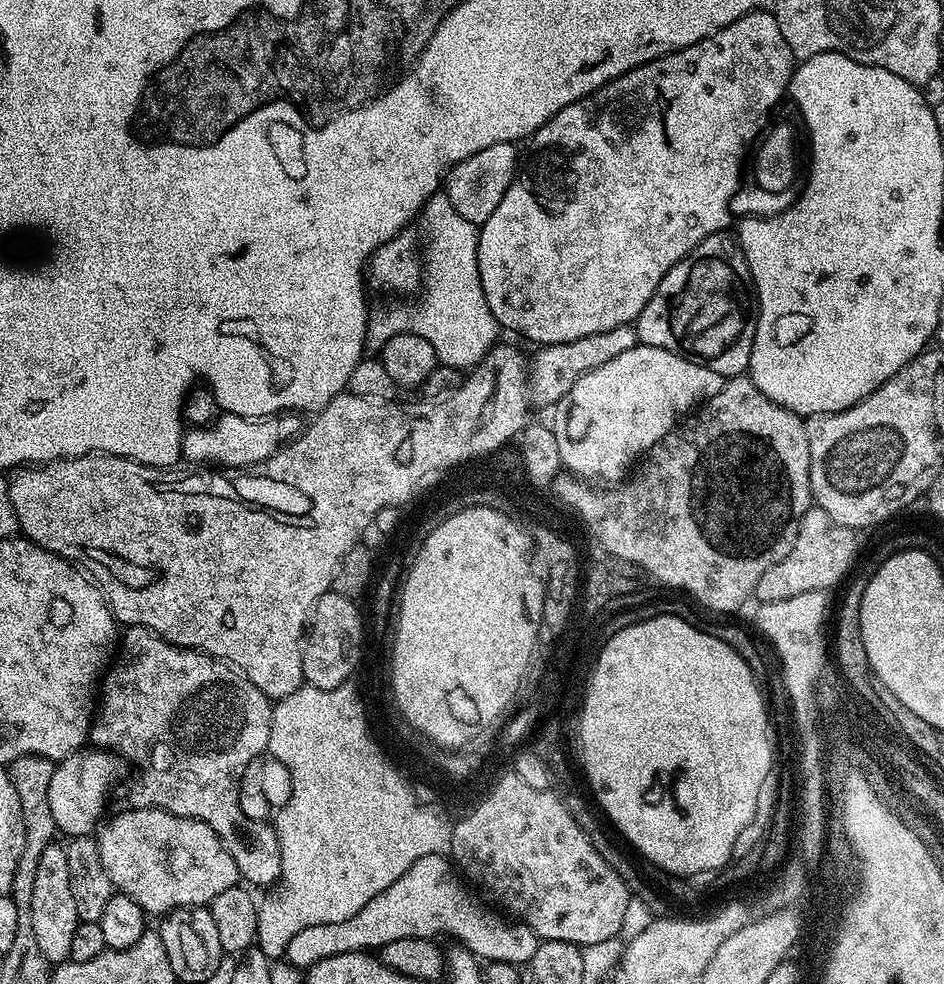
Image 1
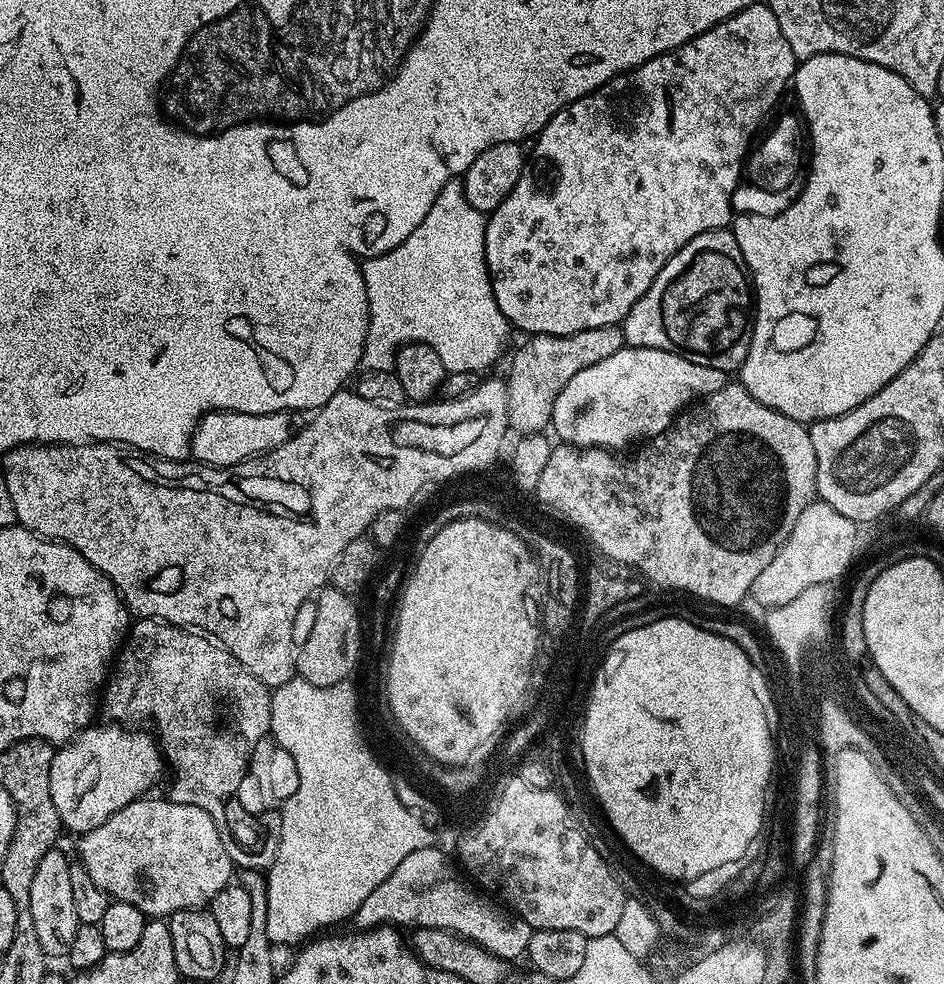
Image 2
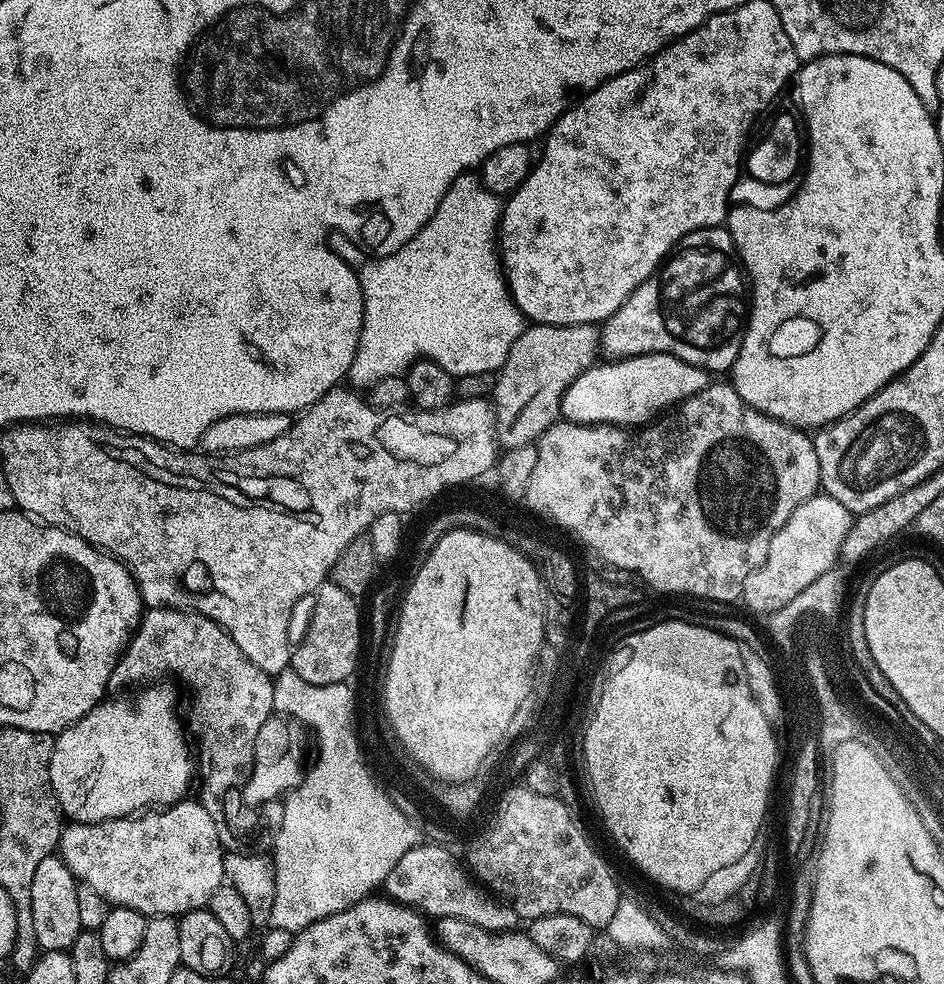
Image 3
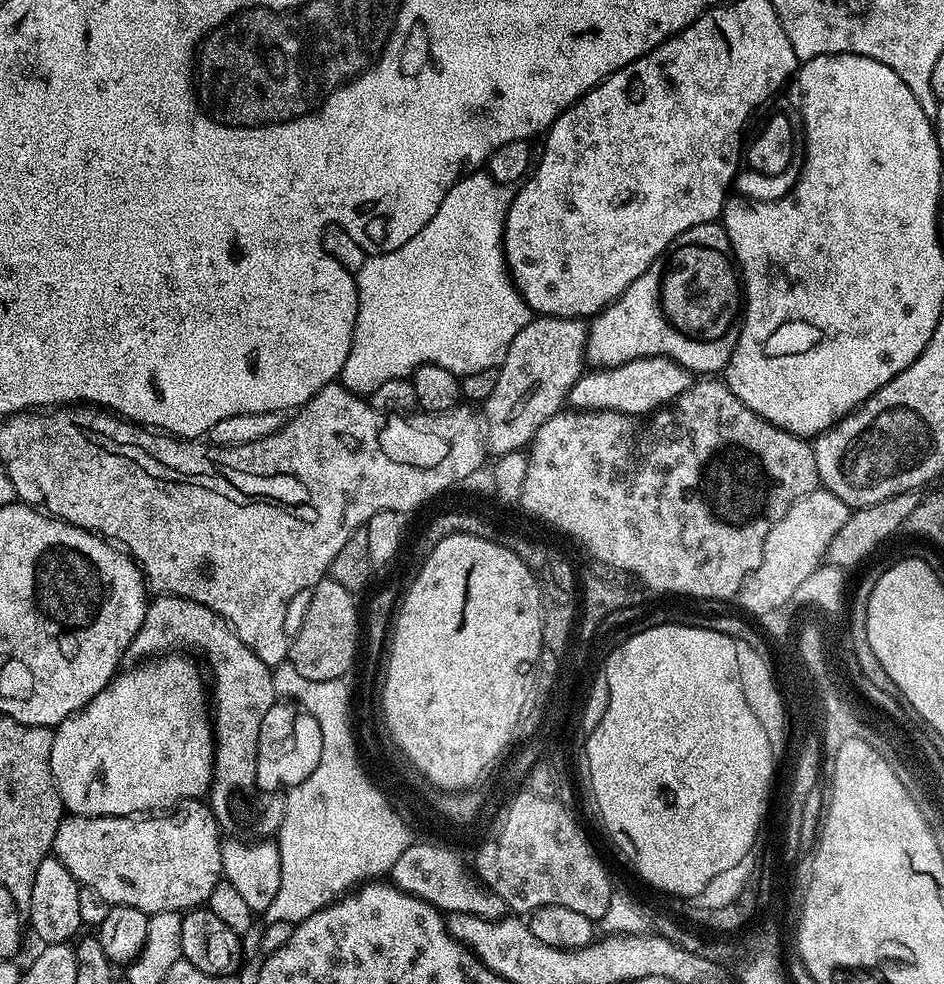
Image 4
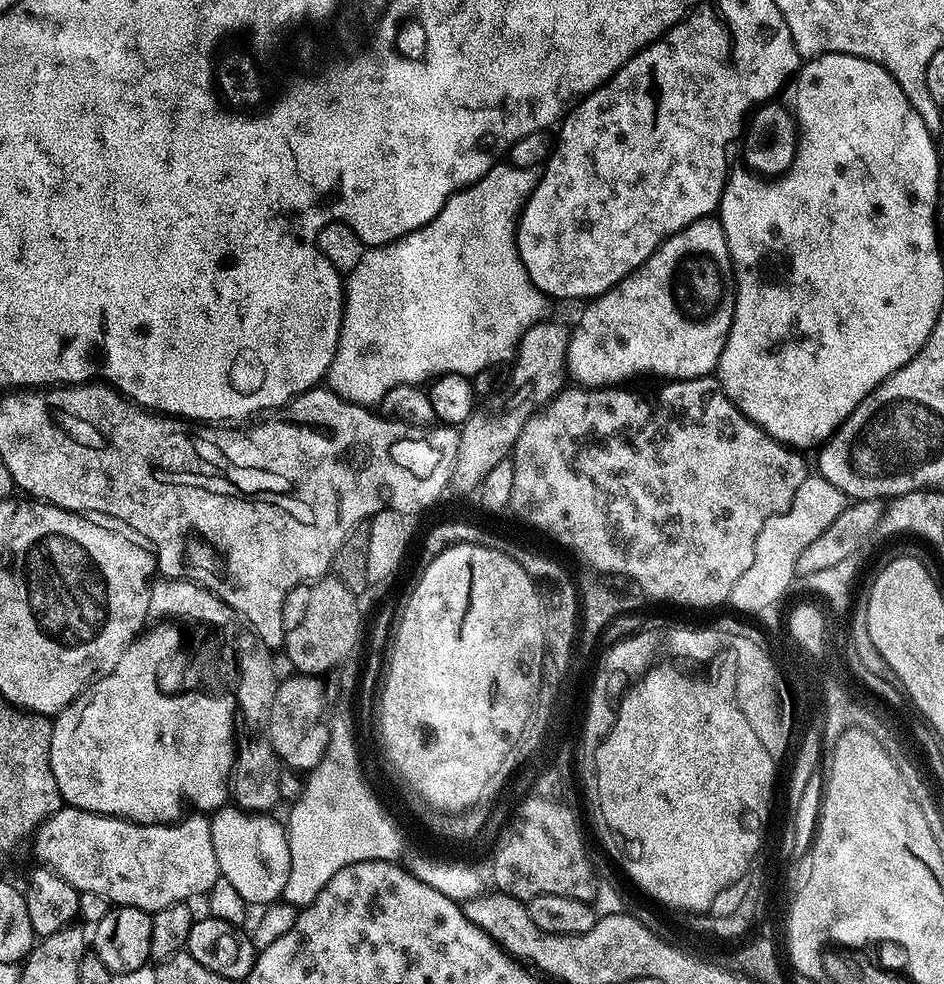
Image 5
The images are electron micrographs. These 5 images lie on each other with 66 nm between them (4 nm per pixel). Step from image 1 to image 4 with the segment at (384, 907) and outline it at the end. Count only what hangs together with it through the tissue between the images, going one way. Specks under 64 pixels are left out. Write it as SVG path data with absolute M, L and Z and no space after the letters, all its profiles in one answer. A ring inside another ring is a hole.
M426 842L409 843L402 858L394 862L390 873L391 883L403 892L409 892L419 900L424 900L433 908L440 909L444 914L461 912L481 916L487 920L498 920L509 915L510 909L504 900L488 891L483 883L477 882L471 875L468 877L464 873L463 862L450 849L443 848L440 844L422 843Z

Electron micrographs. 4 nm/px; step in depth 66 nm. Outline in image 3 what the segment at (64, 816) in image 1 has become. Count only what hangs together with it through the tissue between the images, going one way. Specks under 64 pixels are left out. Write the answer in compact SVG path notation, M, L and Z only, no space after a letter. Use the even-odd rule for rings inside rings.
M160 686L151 687L154 689L138 697L136 704L119 704L111 699L101 702L56 736L54 754L50 754L48 782L60 803L61 813L69 821L97 824L103 820L117 820L153 806L175 804L189 795L188 783L194 780L194 756L189 741L186 738L184 741L186 734L181 723L179 726L176 722L171 694L156 687Z

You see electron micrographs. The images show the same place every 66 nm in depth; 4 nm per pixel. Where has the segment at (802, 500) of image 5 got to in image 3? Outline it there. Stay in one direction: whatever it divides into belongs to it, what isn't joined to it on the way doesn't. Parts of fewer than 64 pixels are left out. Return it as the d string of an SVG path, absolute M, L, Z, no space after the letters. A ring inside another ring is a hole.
M817 494L786 518L782 530L774 534L770 542L770 554L758 571L752 572L744 583L743 603L748 603L752 612L771 614L787 608L814 578L822 578L831 568L837 567L840 551L854 521L854 514L842 506L833 496Z

